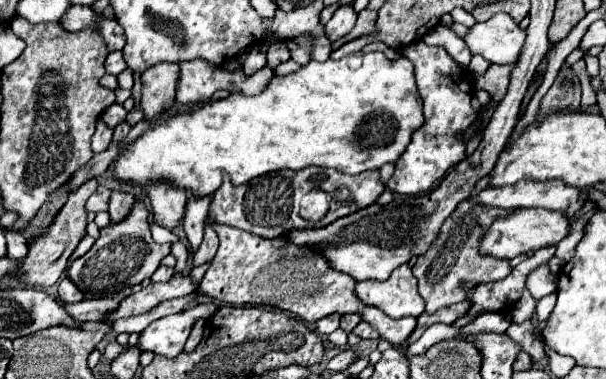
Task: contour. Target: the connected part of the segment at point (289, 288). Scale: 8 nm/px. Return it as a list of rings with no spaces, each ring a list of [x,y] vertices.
[[[212,224],[220,236],[220,248],[200,282],[200,292],[214,300],[220,300],[228,306],[244,306],[244,304],[264,304],[276,306],[280,310],[296,314],[302,322],[316,322],[328,314],[362,314],[366,322],[370,322],[384,340],[388,340],[398,352],[408,356],[406,338],[416,328],[416,318],[390,318],[382,310],[364,306],[356,294],[356,280],[348,274],[334,272],[326,258],[310,248],[292,246],[284,236],[266,240],[254,234],[248,234],[238,228]]]

